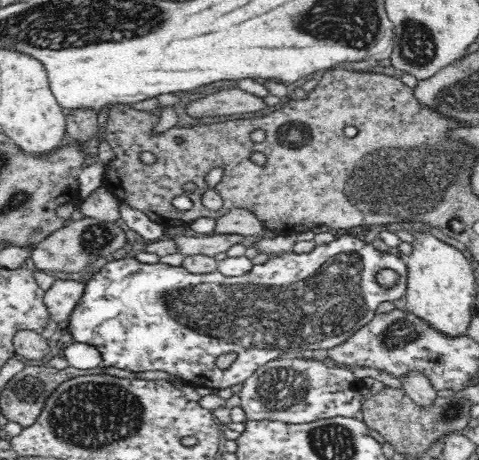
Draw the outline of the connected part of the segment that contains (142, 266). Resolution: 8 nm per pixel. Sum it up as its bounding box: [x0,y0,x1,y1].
[68,236,406,390]

